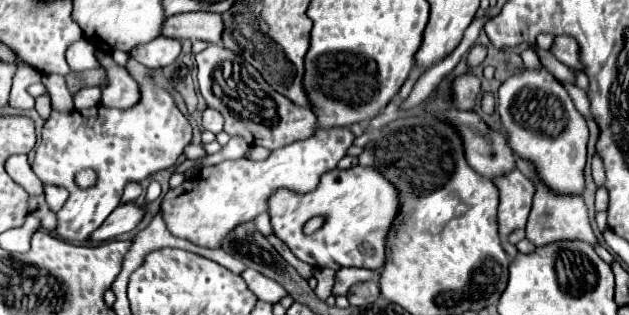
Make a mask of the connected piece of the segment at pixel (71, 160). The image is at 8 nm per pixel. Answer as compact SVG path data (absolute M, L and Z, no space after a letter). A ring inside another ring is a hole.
M131 55L125 65L129 75L137 81L141 99L129 109L113 109L95 105L91 109L73 109L71 113L51 111L43 127L43 141L37 149L33 171L49 185L61 185L69 191L69 199L57 213L57 235L71 243L85 243L87 235L95 231L119 205L123 189L129 181L143 181L149 175L173 167L185 145L191 143L191 125L179 111L171 93L153 81L153 69L137 63ZM91 167L97 171L97 185L79 189L73 183L77 171Z

